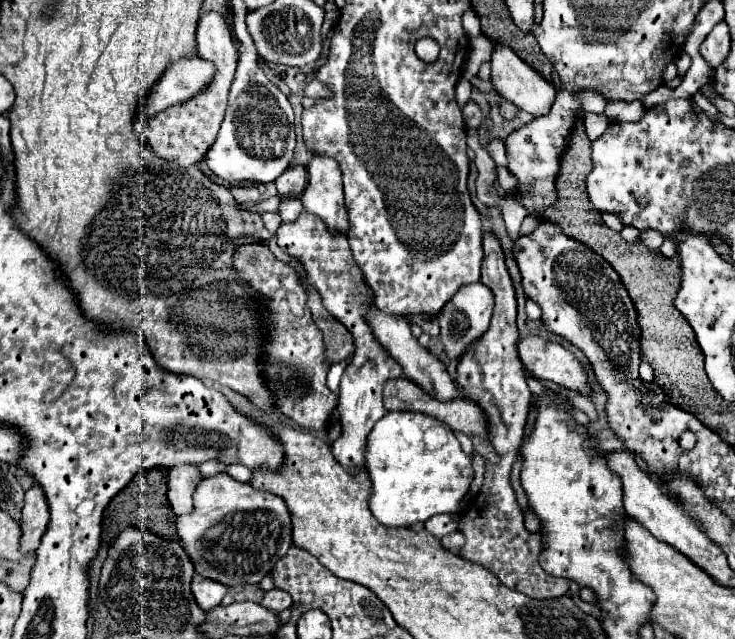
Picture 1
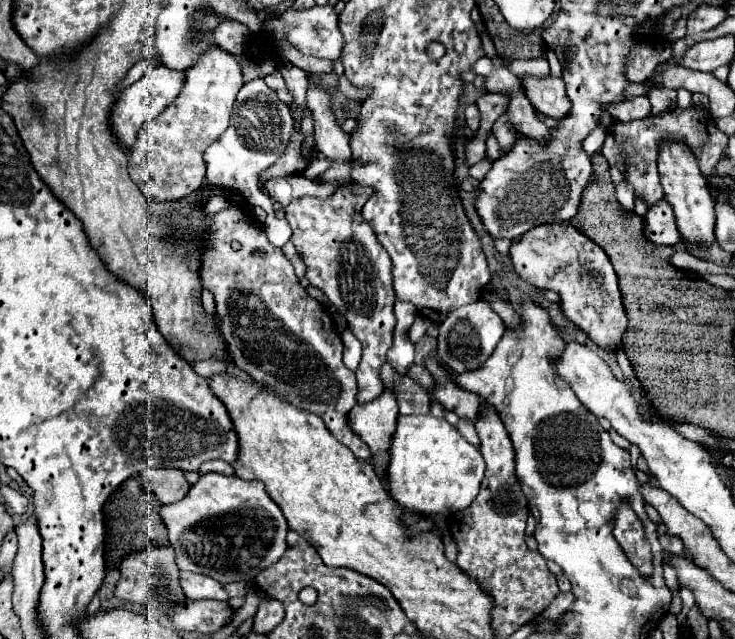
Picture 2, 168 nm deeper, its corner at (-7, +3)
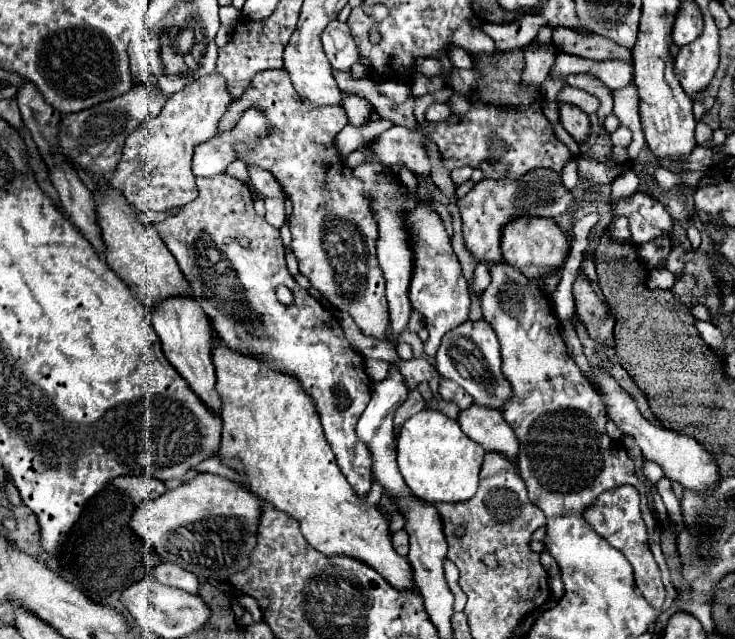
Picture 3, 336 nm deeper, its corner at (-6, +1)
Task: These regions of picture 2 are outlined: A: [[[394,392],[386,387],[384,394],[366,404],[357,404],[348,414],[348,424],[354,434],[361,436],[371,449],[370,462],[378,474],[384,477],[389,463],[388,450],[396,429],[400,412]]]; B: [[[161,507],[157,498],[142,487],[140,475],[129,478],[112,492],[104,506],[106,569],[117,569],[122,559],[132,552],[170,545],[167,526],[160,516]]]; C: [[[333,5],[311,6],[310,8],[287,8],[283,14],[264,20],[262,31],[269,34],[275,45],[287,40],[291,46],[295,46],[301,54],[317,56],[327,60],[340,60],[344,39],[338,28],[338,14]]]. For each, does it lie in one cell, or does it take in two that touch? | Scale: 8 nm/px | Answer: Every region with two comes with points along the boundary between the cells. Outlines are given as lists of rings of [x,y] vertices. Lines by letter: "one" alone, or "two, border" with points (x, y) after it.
A: one
B: one
C: one

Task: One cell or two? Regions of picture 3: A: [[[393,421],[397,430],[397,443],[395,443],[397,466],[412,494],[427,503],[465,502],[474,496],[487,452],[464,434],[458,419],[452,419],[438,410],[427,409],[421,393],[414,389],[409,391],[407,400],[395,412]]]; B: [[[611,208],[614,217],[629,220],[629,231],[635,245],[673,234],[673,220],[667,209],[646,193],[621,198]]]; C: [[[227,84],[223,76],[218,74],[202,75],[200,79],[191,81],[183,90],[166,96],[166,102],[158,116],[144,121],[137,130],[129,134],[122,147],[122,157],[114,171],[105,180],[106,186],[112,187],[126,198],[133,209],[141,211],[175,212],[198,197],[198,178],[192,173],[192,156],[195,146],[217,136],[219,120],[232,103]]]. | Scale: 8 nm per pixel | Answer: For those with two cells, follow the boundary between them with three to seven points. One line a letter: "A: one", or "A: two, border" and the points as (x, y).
A: two, border (426, 408), (414, 413), (397, 431)
B: one
C: one

